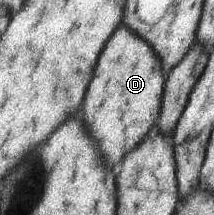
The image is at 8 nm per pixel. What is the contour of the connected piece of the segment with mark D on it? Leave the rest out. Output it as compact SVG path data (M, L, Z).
M119 27L117 33L109 37L109 45L105 45L101 61L97 61L97 73L93 73L93 85L89 85L89 97L85 97L85 107L81 109L85 121L89 121L89 129L93 129L93 137L97 137L97 145L101 145L105 165L117 165L121 157L137 147L154 129L164 79L158 57L136 33Z

